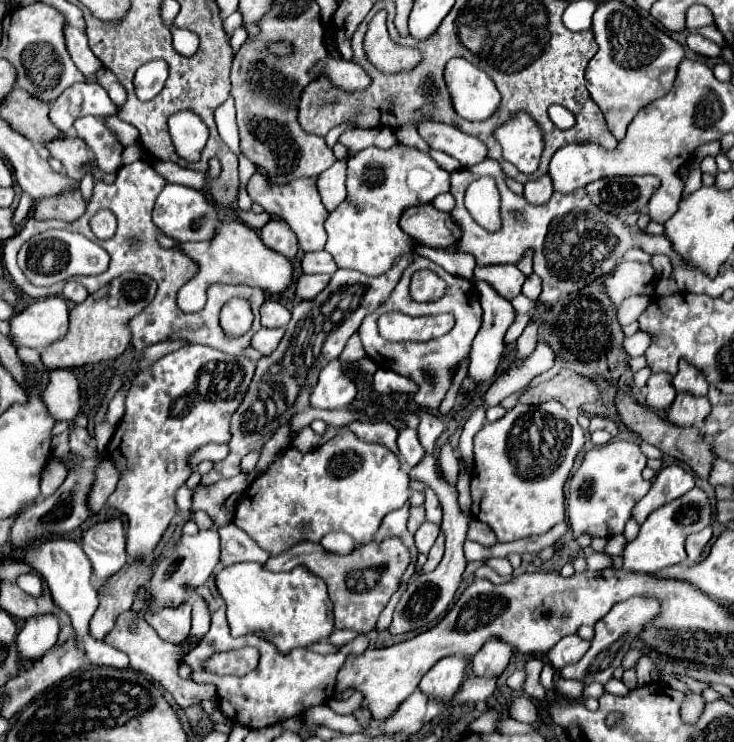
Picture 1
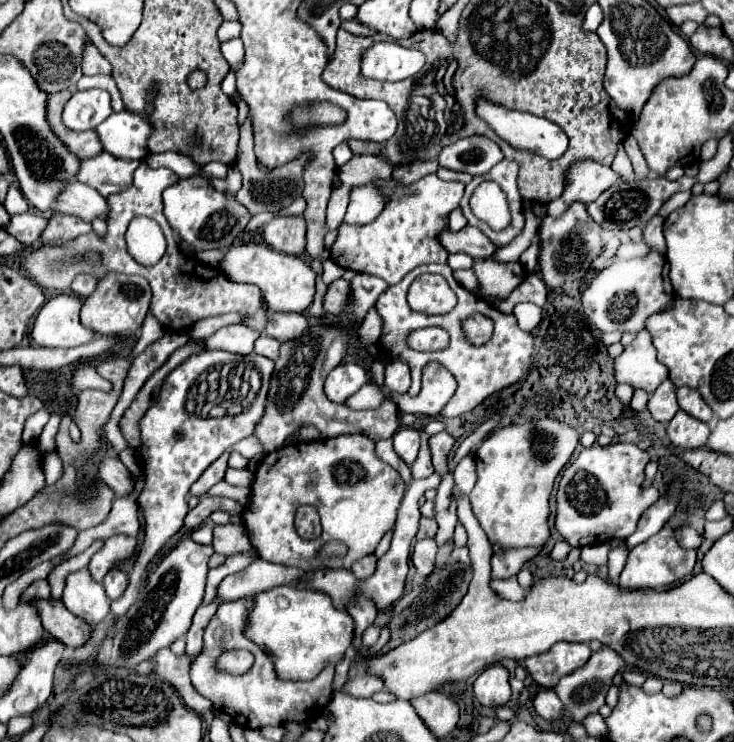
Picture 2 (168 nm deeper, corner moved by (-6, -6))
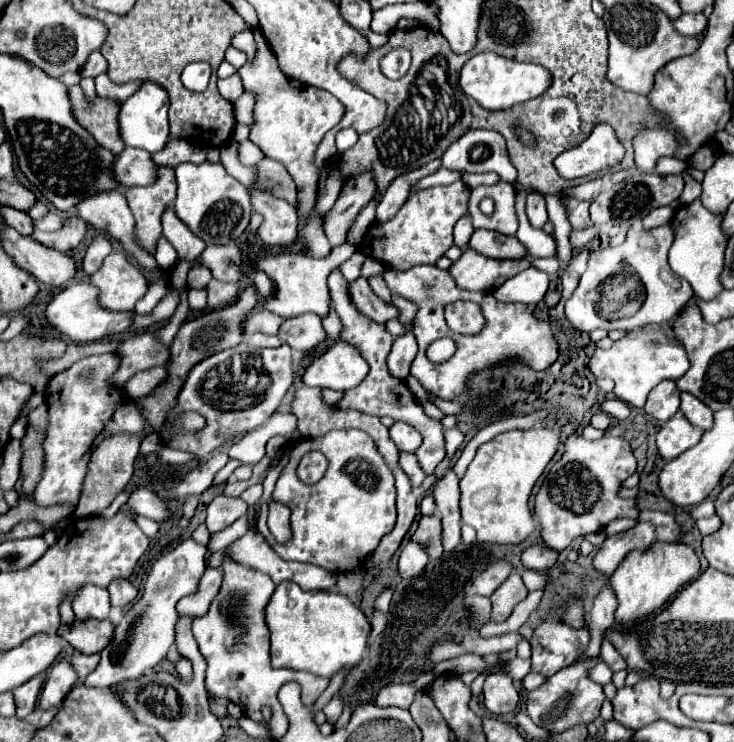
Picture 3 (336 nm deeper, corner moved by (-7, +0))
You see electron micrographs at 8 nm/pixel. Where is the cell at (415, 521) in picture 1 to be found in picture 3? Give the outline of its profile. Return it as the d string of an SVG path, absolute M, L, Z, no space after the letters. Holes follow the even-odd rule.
M437 514L433 516L423 516L419 520L419 526L415 530L415 534L411 536L413 542L425 546L425 552L429 554L429 558L441 558L443 554L443 546L441 546L441 518Z

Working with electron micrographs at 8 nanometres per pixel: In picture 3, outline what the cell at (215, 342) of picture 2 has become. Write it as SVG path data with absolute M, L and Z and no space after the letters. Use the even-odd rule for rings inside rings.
M257 308L253 314L249 314L247 322L245 322L245 334L251 336L253 332L263 332L263 334L277 334L281 324L283 324L285 318L281 316L275 316L273 312L269 310L263 310L263 308Z

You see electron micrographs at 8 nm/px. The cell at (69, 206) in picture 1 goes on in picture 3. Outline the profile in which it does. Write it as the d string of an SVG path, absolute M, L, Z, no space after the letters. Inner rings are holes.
M75 216L75 218L65 220L65 226L59 232L35 230L33 240L53 250L59 250L59 252L71 252L85 238L85 232L87 232L87 224L85 222L81 224L81 218Z

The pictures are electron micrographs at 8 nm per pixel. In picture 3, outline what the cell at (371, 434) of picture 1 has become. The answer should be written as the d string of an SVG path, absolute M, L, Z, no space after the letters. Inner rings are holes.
M401 452L401 456L399 456L399 466L401 466L403 472L409 476L413 488L421 488L421 484L423 484L423 480L425 480L425 472L423 472L423 468L419 466L415 454Z

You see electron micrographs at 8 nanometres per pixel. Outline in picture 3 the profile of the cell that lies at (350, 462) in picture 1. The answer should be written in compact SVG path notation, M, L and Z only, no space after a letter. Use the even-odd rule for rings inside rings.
M355 428L333 430L317 440L303 438L289 448L289 464L283 468L273 500L289 506L293 536L279 544L267 528L267 504L261 506L257 532L265 536L283 560L299 560L321 566L333 574L351 572L361 568L365 558L379 546L381 538L395 526L395 486L393 472L377 452L373 440ZM319 450L327 458L327 470L315 484L305 484L297 478L297 464L305 452Z

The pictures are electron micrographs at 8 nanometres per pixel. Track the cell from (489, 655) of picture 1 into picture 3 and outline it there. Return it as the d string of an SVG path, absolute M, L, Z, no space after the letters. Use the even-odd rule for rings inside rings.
M489 674L483 688L485 708L497 716L511 714L517 708L519 694L507 674Z

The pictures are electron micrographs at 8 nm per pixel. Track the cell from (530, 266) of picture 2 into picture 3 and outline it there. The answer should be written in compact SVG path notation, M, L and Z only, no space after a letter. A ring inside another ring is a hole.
M533 192L527 196L527 216L535 228L541 228L547 222L547 210L545 210L543 194Z

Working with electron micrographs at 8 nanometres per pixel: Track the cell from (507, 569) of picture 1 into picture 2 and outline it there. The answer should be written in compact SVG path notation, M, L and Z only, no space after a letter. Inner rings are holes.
M496 578L496 580L490 582L490 586L492 586L492 590L496 590L496 594L500 594L506 600L520 600L520 598L524 598L524 590L516 582L516 578L506 578L506 580Z

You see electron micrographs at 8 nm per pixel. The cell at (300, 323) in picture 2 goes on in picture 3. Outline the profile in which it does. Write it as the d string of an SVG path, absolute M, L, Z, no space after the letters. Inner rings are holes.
M313 314L289 318L279 330L279 340L299 352L313 352L327 338L321 318Z

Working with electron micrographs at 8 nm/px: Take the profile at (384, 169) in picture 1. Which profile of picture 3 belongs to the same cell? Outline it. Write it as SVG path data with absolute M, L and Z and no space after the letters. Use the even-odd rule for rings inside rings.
M453 182L449 186L423 188L411 194L405 206L385 224L373 224L363 238L361 252L377 260L385 260L393 270L409 270L417 264L435 264L453 246L453 226L459 218L467 216L471 190L463 182Z

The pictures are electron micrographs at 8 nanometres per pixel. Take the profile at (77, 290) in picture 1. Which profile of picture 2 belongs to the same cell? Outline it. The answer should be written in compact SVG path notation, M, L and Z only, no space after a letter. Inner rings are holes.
M80 274L74 278L72 282L72 292L80 298L88 298L94 290L96 290L96 278L94 276L88 276L88 274Z

